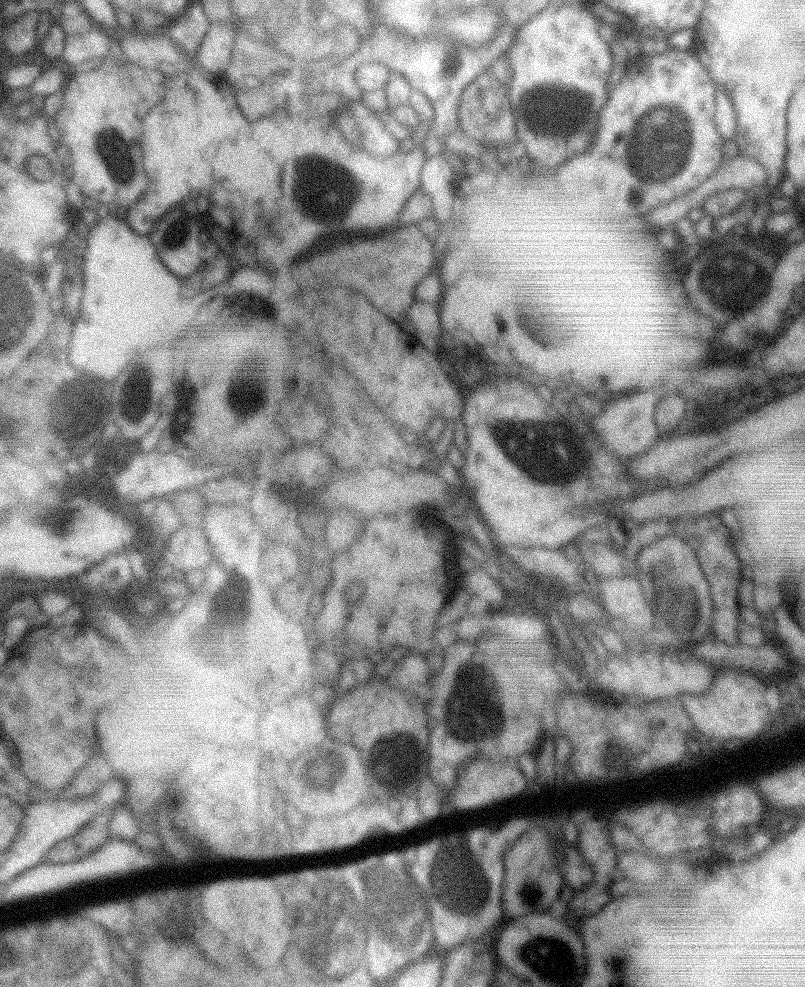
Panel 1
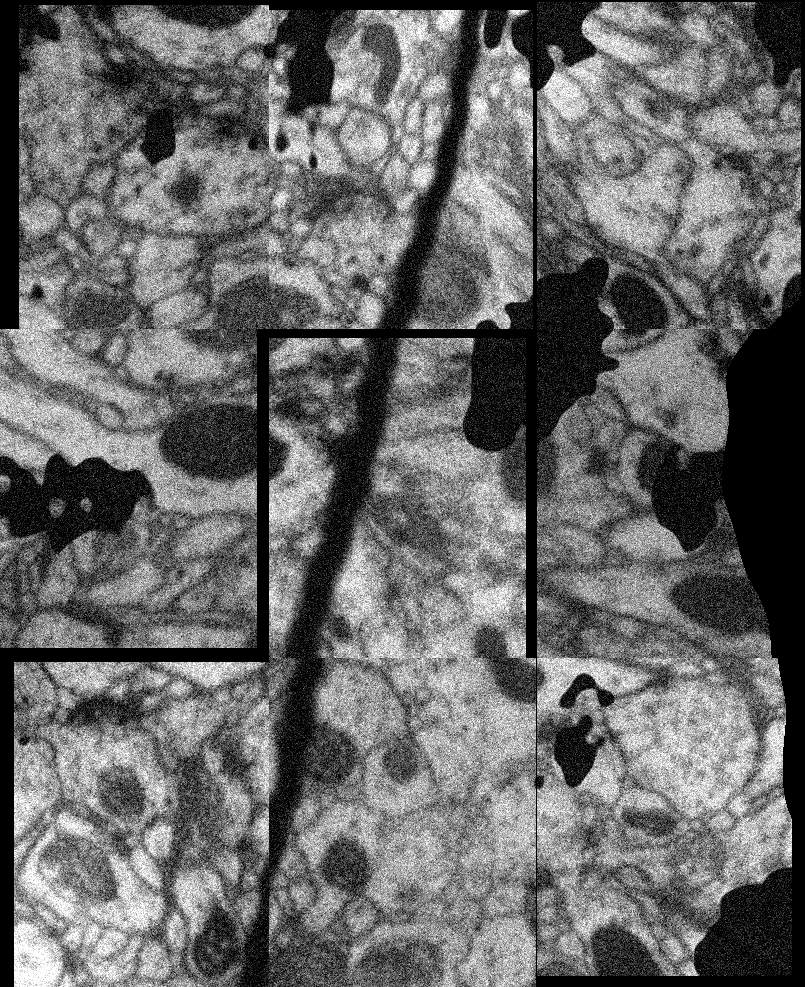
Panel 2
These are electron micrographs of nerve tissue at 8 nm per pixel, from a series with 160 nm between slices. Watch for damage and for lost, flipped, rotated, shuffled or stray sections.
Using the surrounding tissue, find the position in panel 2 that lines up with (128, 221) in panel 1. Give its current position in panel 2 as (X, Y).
(682, 293)

